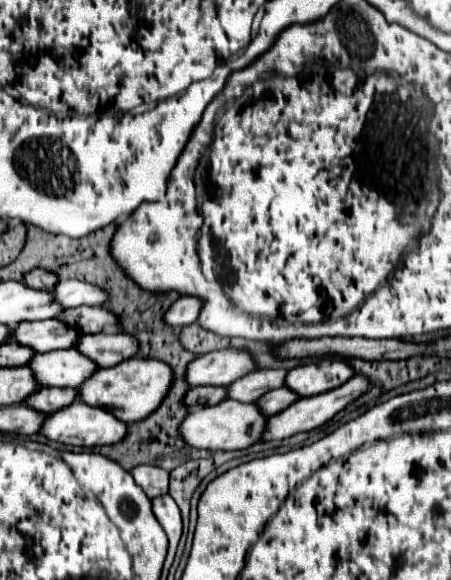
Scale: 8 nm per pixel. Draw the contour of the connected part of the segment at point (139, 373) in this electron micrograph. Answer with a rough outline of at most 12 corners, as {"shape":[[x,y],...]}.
{"shape":[[151,358],[99,368],[79,400],[131,424],[165,400],[173,370]]}

